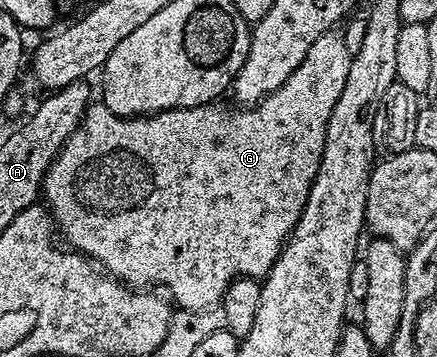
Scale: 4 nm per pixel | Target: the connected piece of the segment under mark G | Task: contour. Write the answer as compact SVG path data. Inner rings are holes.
M335 27L324 31L324 35L320 35L320 39L312 43L312 47L308 47L304 63L300 63L300 67L296 67L296 71L288 75L288 79L281 87L272 91L258 104L249 107L233 109L230 105L222 105L223 103L211 103L197 105L191 109L165 109L163 113L140 117L121 117L112 112L105 103L91 104L78 132L71 135L65 147L59 151L58 158L52 163L45 179L42 180L41 196L44 198L45 208L49 209L54 219L57 232L61 236L62 233L66 236L65 244L71 250L93 259L109 276L121 281L123 285L131 287L163 285L167 289L165 292L169 300L178 309L204 311L221 306L224 291L228 291L228 287L238 277L265 278L282 253L282 246L293 233L306 206L308 191L316 179L316 171L322 162L328 119L332 119L336 99L340 99L340 91L344 91L351 56L348 47L344 47L341 28Z

